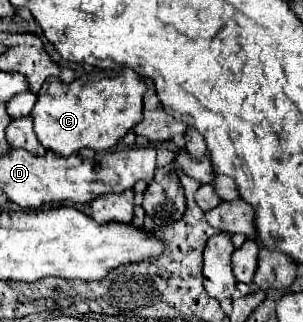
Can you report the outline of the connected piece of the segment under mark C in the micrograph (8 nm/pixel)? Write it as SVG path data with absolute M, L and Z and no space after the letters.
M92 70L72 84L50 78L32 110L34 132L40 144L58 156L70 156L80 148L108 150L142 120L144 92L146 86L134 70Z

